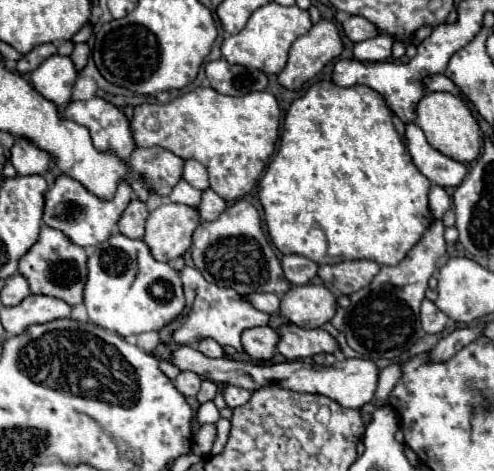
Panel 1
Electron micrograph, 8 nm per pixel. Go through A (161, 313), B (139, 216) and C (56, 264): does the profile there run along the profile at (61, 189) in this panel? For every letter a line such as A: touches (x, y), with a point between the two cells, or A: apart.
A: touches (103, 241)
B: touches (123, 213)
C: touches (66, 236)

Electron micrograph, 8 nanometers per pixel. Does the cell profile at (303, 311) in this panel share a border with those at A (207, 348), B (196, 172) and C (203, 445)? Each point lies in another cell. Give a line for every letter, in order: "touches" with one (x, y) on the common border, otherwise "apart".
A: apart
B: apart
C: apart

